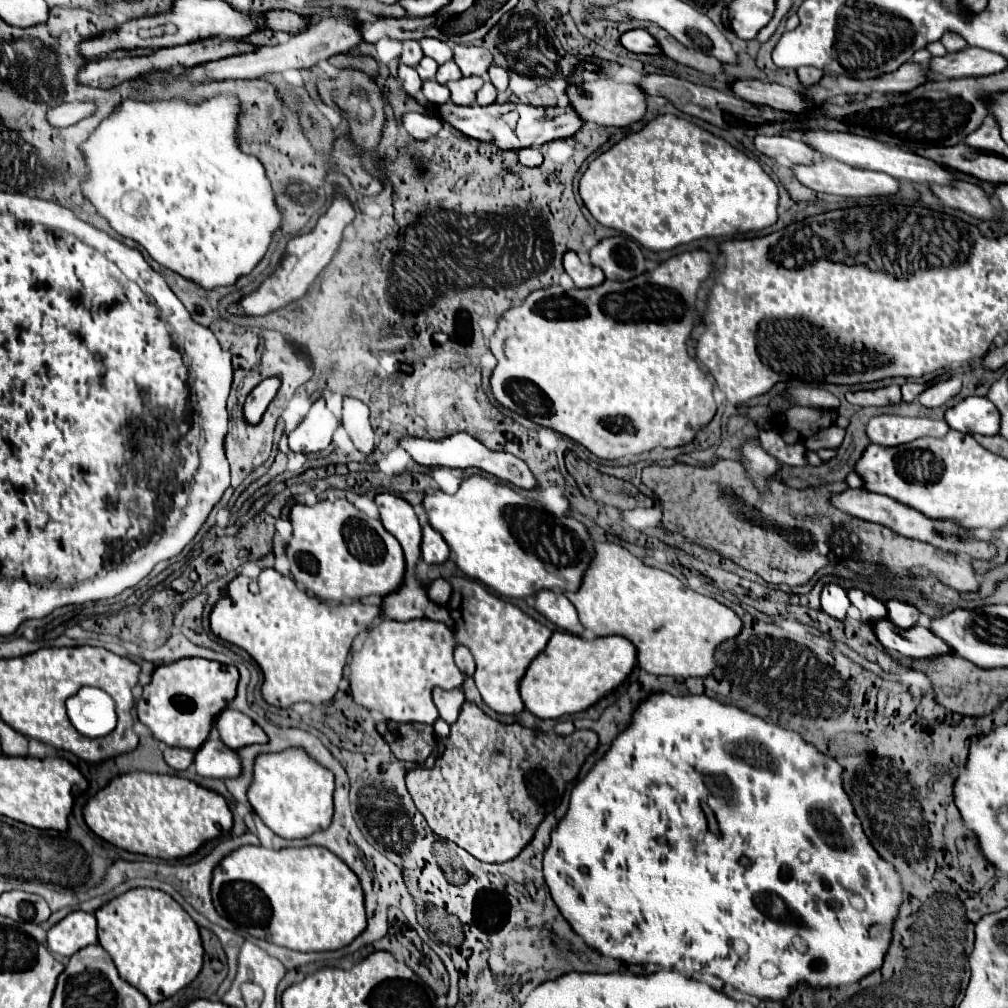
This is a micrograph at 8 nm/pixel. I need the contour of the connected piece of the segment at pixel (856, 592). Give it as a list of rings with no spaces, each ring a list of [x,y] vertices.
[[[850,589],[848,597],[852,601],[852,605],[856,605],[862,613],[864,621],[878,621],[882,617],[886,617],[886,603],[874,595],[864,593],[862,589]]]

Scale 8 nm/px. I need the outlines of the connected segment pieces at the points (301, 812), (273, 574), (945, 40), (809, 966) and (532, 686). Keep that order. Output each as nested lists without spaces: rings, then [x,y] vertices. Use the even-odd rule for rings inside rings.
[[[286,749],[278,753],[262,753],[254,759],[248,801],[264,825],[284,839],[302,839],[324,831],[330,827],[334,815],[334,775],[304,751],[306,749]]]
[[[262,569],[256,579],[236,575],[226,585],[224,595],[212,607],[210,629],[222,641],[234,643],[244,649],[260,665],[264,673],[264,683],[260,689],[264,701],[282,707],[290,707],[296,701],[310,701],[314,705],[320,705],[336,695],[354,637],[364,631],[366,625],[378,615],[378,605],[364,605],[360,601],[354,601],[350,605],[328,605],[316,597],[306,595],[306,591],[298,589],[290,577],[284,577],[274,569]]]
[[[944,33],[940,41],[948,51],[960,51],[966,47],[966,41],[962,41],[962,37],[958,37],[958,33]]]
[[[662,691],[650,693],[650,697],[638,705],[634,721],[630,721],[630,725],[616,735],[604,757],[596,761],[588,775],[572,789],[570,807],[562,821],[558,821],[554,827],[550,845],[542,859],[544,881],[570,927],[584,939],[588,947],[610,959],[630,965],[654,963],[668,969],[680,965],[680,971],[690,973],[704,971],[720,977],[724,983],[730,983],[734,989],[746,995],[770,1001],[786,1001],[792,989],[800,983],[808,983],[812,989],[854,985],[866,977],[866,973],[874,973],[874,969],[882,967],[886,949],[890,947],[892,927],[904,901],[904,889],[898,881],[894,865],[882,861],[874,845],[870,845],[870,839],[866,837],[862,823],[854,813],[852,799],[844,791],[842,773],[844,769],[838,761],[832,761],[832,757],[802,741],[798,733],[770,725],[734,705],[722,705],[710,697],[674,697]],[[764,965],[772,965],[776,971],[762,973]]]
[[[554,631],[546,649],[530,663],[520,679],[524,707],[540,719],[558,719],[594,705],[600,697],[616,689],[636,663],[634,645],[618,635],[586,639],[572,633]]]

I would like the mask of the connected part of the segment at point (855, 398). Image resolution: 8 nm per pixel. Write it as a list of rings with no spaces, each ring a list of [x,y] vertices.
[[[888,385],[882,389],[866,389],[866,391],[856,391],[856,393],[846,393],[846,399],[852,405],[890,405],[890,403],[898,403],[902,399],[900,395],[900,387],[898,385]]]

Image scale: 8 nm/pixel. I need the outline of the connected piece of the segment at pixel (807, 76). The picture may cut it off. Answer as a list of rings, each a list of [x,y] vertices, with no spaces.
[[[802,67],[798,69],[798,77],[800,77],[802,87],[810,87],[822,79],[822,73],[820,69],[814,69],[814,67]]]

